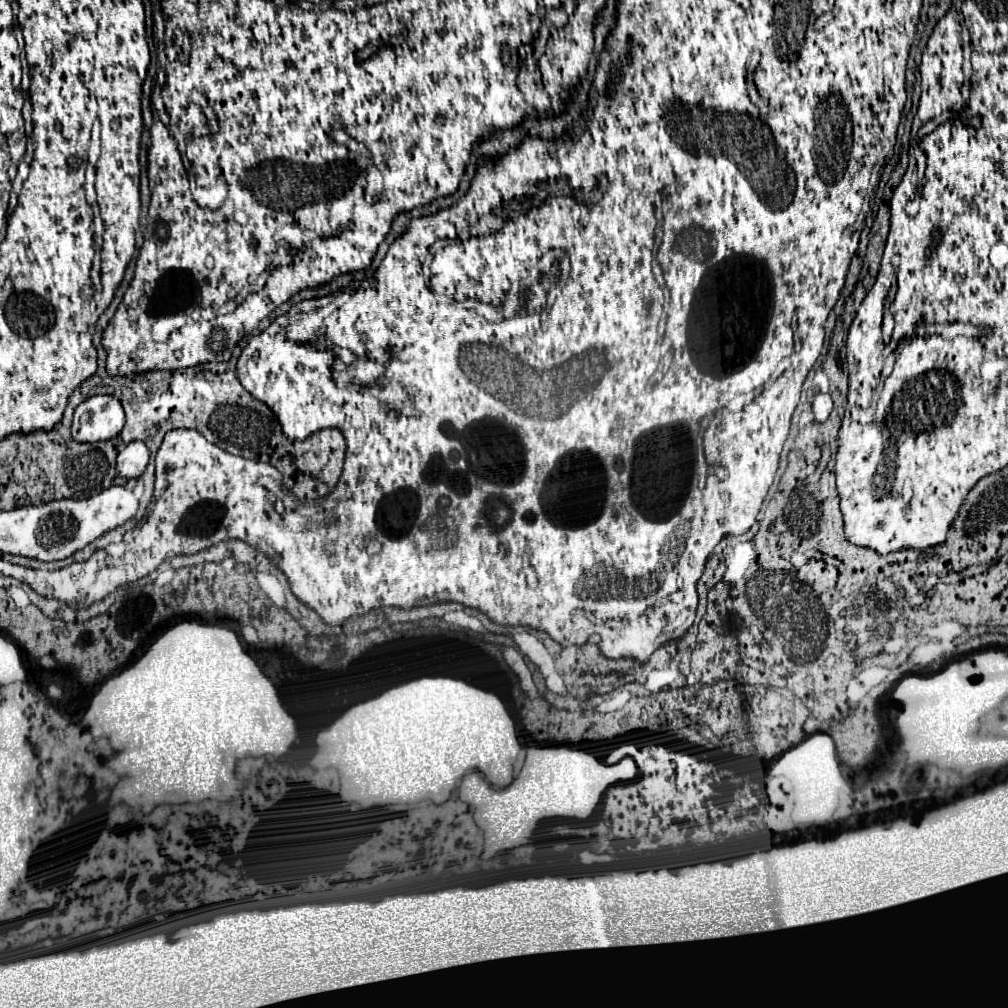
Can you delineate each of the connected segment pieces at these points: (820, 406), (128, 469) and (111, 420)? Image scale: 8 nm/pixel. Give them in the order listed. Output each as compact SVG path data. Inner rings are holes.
M816 393L812 401L812 411L814 411L814 421L824 423L832 411L832 399L828 393Z
M130 441L126 447L118 451L116 471L124 479L136 479L144 473L150 459L150 451L144 441Z
M92 395L80 403L72 419L72 437L82 443L108 441L124 427L124 409L114 395Z

